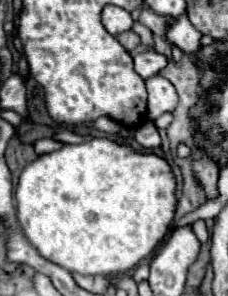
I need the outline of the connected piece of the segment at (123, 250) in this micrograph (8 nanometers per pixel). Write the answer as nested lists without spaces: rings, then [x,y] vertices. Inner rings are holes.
[[[96,137],[96,139],[92,139],[88,143],[80,143],[80,145],[64,145],[60,151],[42,155],[36,161],[32,161],[20,175],[18,189],[16,189],[16,203],[18,203],[16,213],[18,213],[18,221],[24,229],[24,235],[38,249],[38,253],[44,259],[48,259],[48,261],[52,261],[52,263],[56,263],[56,265],[60,265],[68,271],[74,271],[74,273],[106,275],[108,277],[108,275],[118,275],[118,273],[126,273],[126,271],[134,269],[166,237],[166,233],[172,227],[174,211],[176,211],[176,177],[174,177],[174,171],[172,171],[170,163],[164,157],[160,157],[156,153],[140,153],[128,143],[116,143],[116,141],[110,141],[110,139],[104,141],[102,137]]]

